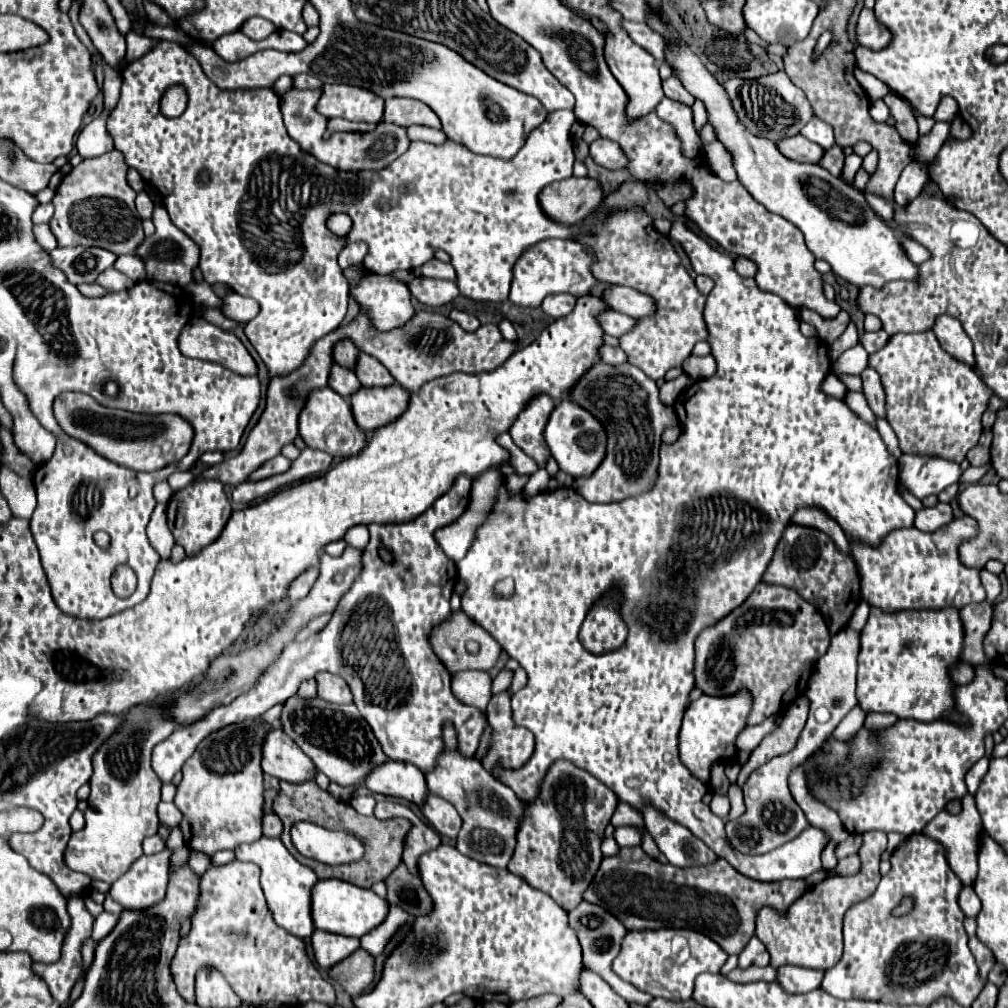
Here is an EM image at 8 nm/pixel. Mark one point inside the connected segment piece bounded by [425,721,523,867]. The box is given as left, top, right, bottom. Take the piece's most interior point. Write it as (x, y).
(490, 811)

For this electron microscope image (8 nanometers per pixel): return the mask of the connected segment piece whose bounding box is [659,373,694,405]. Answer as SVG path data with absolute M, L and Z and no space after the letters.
M679 375L677 379L673 379L673 381L665 381L663 383L663 387L659 389L659 393L661 393L661 401L665 404L672 405L677 399L679 399L679 395L688 389L692 384L693 380L689 375Z

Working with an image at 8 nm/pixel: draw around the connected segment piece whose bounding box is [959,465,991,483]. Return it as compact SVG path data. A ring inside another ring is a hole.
M985 465L985 467L969 467L967 471L963 471L959 483L977 483L977 481L985 475L985 471L987 471L989 467L991 467L991 465Z

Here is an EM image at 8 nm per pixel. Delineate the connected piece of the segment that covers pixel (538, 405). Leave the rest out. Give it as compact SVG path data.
M539 395L539 399L531 399L509 429L515 445L523 447L523 451L531 455L539 467L545 465L545 459L552 457L543 441L543 429L553 407L555 401L549 395Z

